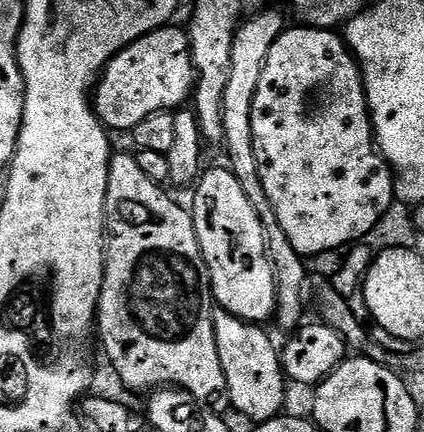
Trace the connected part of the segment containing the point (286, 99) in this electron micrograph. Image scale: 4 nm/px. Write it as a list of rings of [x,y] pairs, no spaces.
[[[300,24],[290,25],[275,40],[271,52],[267,56],[267,64],[263,68],[263,76],[259,80],[259,92],[255,92],[255,104],[251,108],[251,136],[255,140],[255,160],[259,164],[259,180],[263,180],[263,192],[267,192],[267,200],[271,200],[271,208],[275,208],[275,216],[279,216],[279,224],[283,232],[287,232],[287,240],[302,256],[322,254],[328,250],[339,250],[365,237],[371,228],[391,208],[395,200],[393,193],[393,169],[381,156],[377,149],[377,140],[373,128],[373,118],[369,114],[369,101],[365,95],[365,82],[361,78],[361,68],[356,57],[351,53],[349,43],[336,29],[322,28]]]

